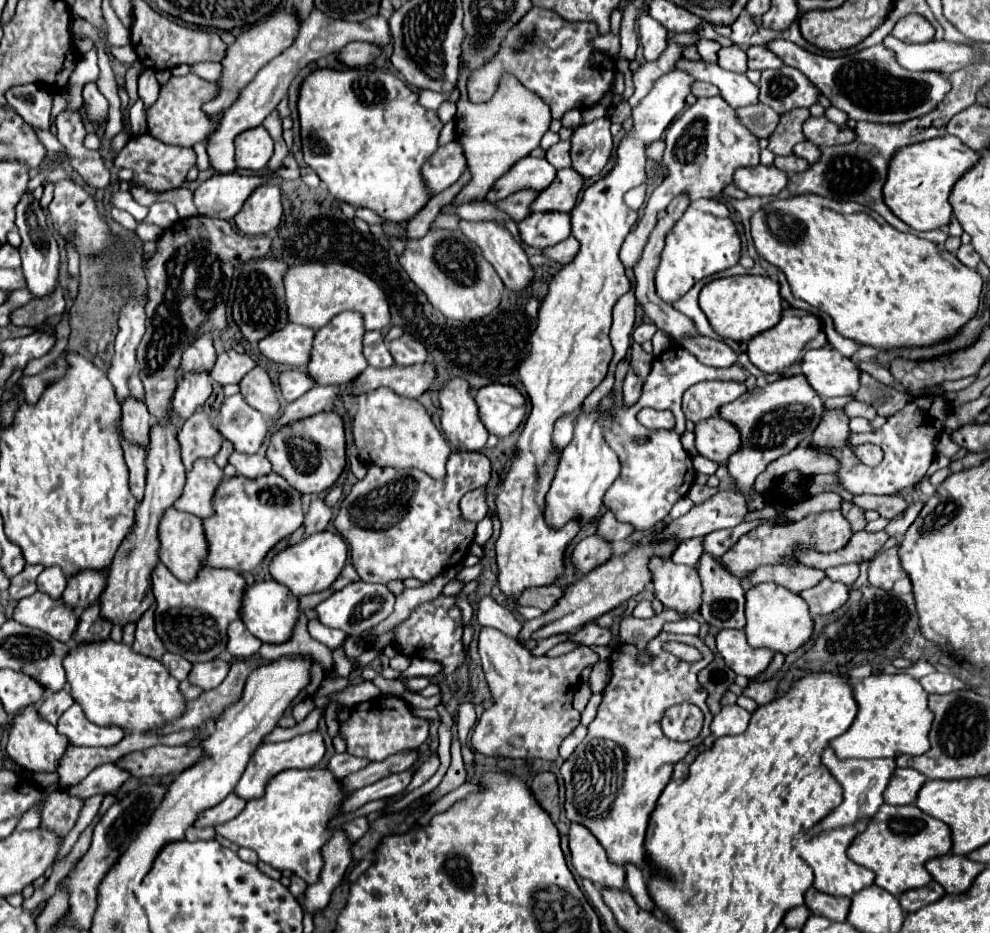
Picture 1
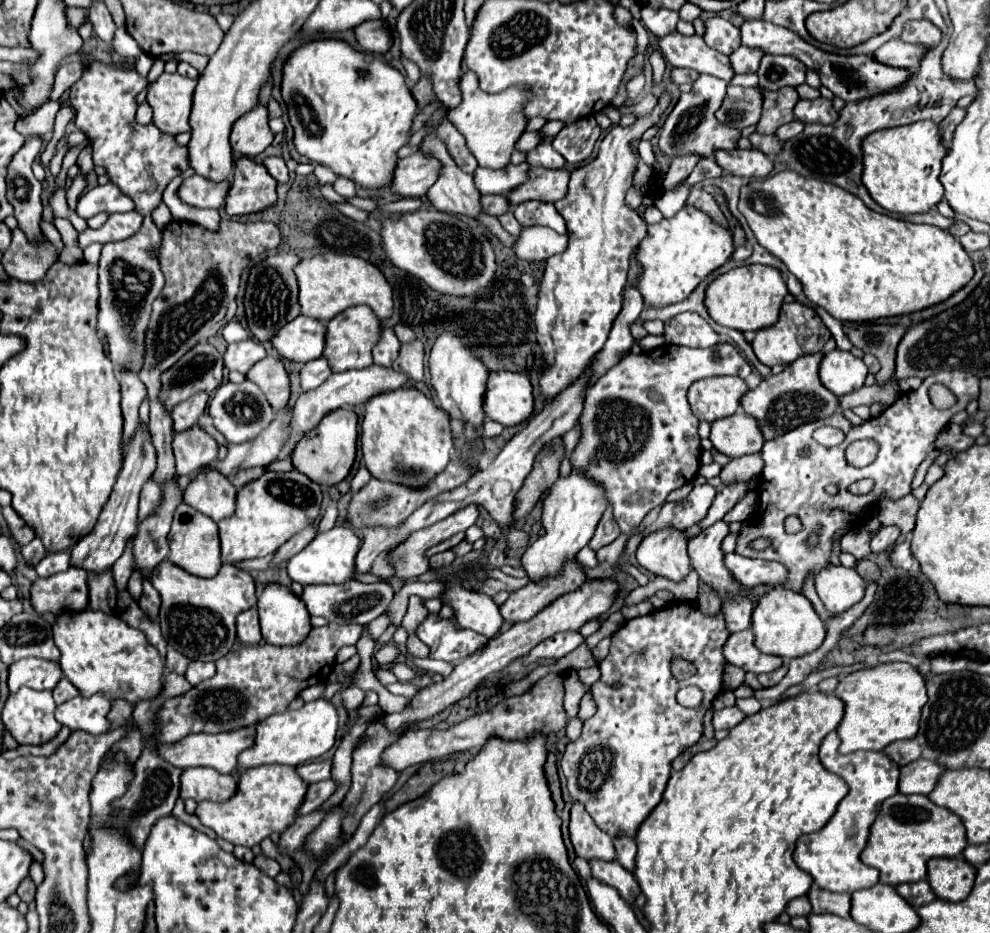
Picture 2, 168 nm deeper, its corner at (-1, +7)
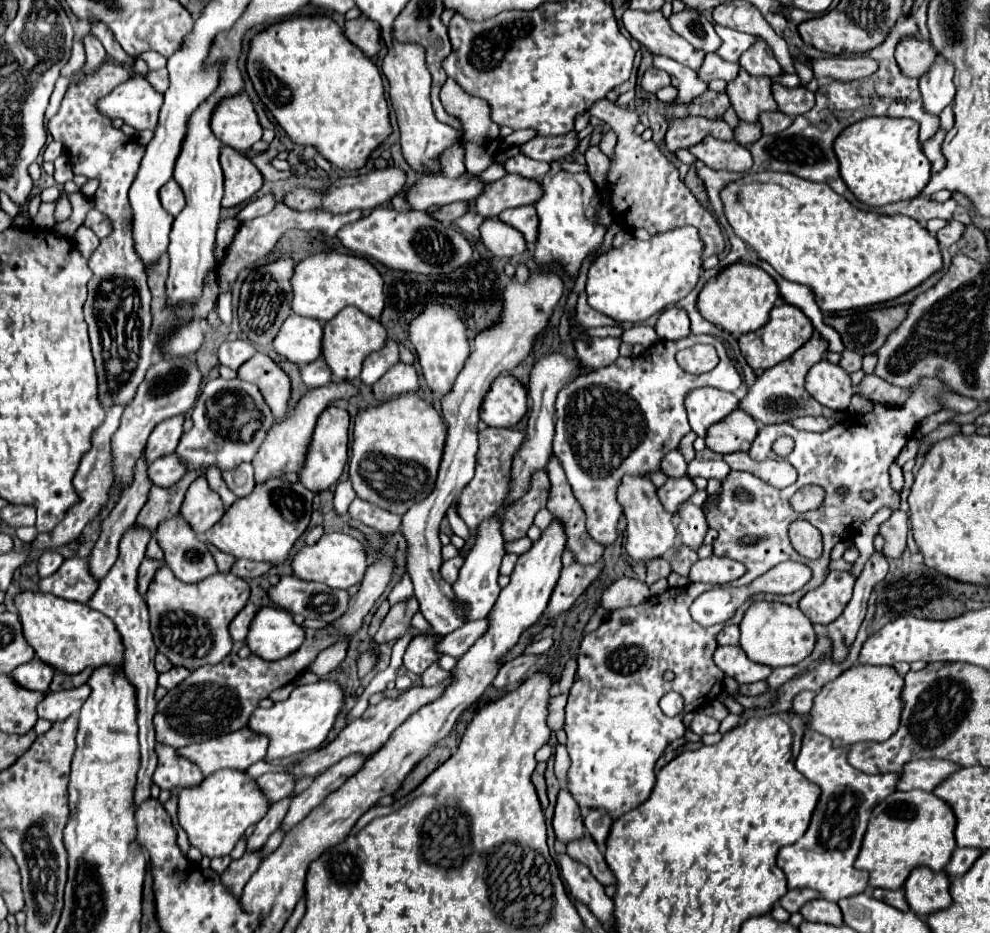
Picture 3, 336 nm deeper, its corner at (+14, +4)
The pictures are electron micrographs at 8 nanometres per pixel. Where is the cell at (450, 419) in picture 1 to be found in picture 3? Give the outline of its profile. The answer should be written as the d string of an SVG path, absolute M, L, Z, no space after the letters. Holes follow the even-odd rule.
M439 305L425 307L425 311L411 321L409 339L417 349L419 365L427 381L427 387L433 393L447 395L453 389L453 383L461 373L465 361L469 359L469 341L465 335L465 325L457 315L457 311L453 311L451 307L439 307Z

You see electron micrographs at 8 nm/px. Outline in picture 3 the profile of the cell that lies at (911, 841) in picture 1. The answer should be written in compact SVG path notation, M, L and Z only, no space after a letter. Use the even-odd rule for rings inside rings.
M895 791L879 803L869 819L859 857L855 861L857 869L869 873L869 885L881 889L901 889L911 869L917 865L931 867L933 871L943 871L955 845L953 837L955 815L945 801L927 791Z

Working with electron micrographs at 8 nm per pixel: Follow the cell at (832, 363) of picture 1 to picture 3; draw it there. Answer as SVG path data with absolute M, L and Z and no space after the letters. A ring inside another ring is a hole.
M821 359L811 367L811 371L807 373L805 389L819 403L835 411L847 411L853 395L853 385L847 371L827 359Z

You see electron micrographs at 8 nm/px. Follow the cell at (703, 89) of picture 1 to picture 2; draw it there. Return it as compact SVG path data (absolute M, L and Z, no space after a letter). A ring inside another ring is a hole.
M674 68L672 70L672 82L678 86L680 84L692 84L696 78L698 78L698 72L692 72L686 68Z

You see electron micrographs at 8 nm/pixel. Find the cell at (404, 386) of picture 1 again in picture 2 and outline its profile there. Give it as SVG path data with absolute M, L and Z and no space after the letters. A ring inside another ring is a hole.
M372 364L368 368L362 368L362 370L348 370L348 372L342 372L342 374L332 374L322 386L318 386L316 390L304 392L296 400L296 404L292 408L290 436L288 436L286 444L284 444L284 448L280 450L278 460L290 458L294 446L302 440L304 434L308 434L312 428L316 428L320 424L320 420L324 418L324 414L328 414L332 410L338 410L338 408L344 408L344 406L358 406L358 404L368 402L372 396L390 392L390 390L398 390L398 388L402 388L406 384L406 380L408 380L406 374L400 374L400 372L394 372L394 370L376 366L376 364Z

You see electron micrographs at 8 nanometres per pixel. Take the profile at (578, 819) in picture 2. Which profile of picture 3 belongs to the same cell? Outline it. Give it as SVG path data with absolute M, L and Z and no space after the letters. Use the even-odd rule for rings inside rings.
M567 789L559 791L555 817L553 817L553 829L555 829L557 841L561 841L565 845L585 837L585 825L583 825L581 811Z

